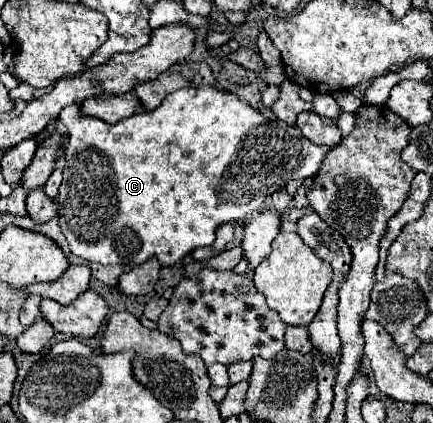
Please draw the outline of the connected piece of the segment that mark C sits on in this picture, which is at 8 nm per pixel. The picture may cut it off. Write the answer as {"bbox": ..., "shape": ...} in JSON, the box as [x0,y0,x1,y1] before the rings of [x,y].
{"bbox":[57,86,329,266],"shape":[[[199,86],[199,88],[181,88],[173,94],[169,94],[159,108],[155,108],[153,112],[139,112],[131,118],[119,120],[115,124],[107,124],[99,118],[87,118],[87,116],[79,116],[79,108],[75,104],[71,104],[71,108],[63,108],[61,118],[67,126],[67,146],[65,146],[65,168],[63,168],[63,184],[59,188],[59,196],[57,196],[57,204],[59,204],[59,224],[69,240],[69,248],[75,256],[81,256],[89,262],[99,262],[99,264],[143,264],[147,258],[155,256],[163,266],[171,266],[175,262],[179,262],[185,254],[189,254],[191,250],[199,248],[199,246],[211,246],[215,242],[215,230],[217,226],[225,224],[225,222],[235,222],[245,218],[247,214],[253,214],[255,210],[259,210],[265,202],[267,196],[271,196],[273,192],[285,188],[291,180],[295,178],[307,178],[307,176],[315,176],[315,172],[319,172],[321,162],[325,160],[329,148],[311,144],[311,140],[307,140],[297,126],[289,126],[283,124],[281,120],[267,120],[259,110],[255,110],[251,104],[239,100],[235,94],[231,92],[221,92],[215,86]]]}

